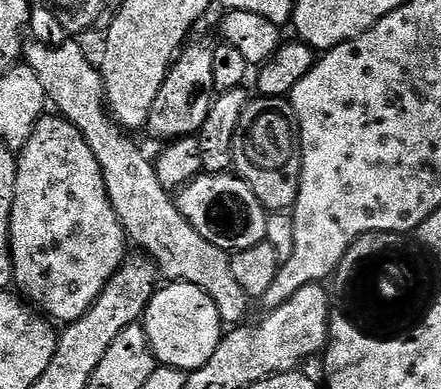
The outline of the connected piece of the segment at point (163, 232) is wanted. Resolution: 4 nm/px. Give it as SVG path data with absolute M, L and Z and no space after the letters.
M29 40L24 43L22 59L37 74L48 101L57 106L56 111L81 130L102 168L107 196L128 239L143 247L140 249L155 262L166 281L196 285L205 290L213 298L226 325L242 325L246 321L243 319L247 316L249 298L233 275L230 253L206 241L190 226L172 193L161 184L154 161L145 156L130 137L132 135L111 117L102 73L93 66L82 46L65 42L55 50Z

